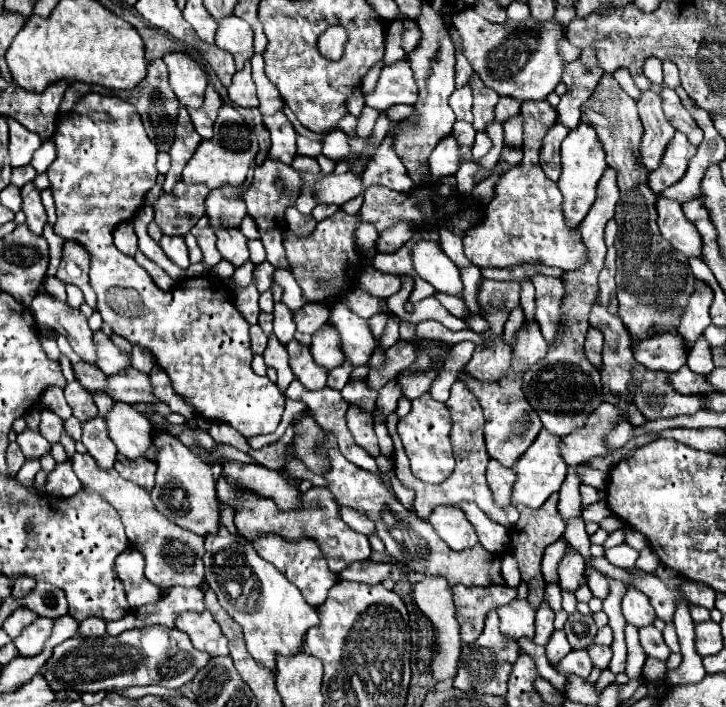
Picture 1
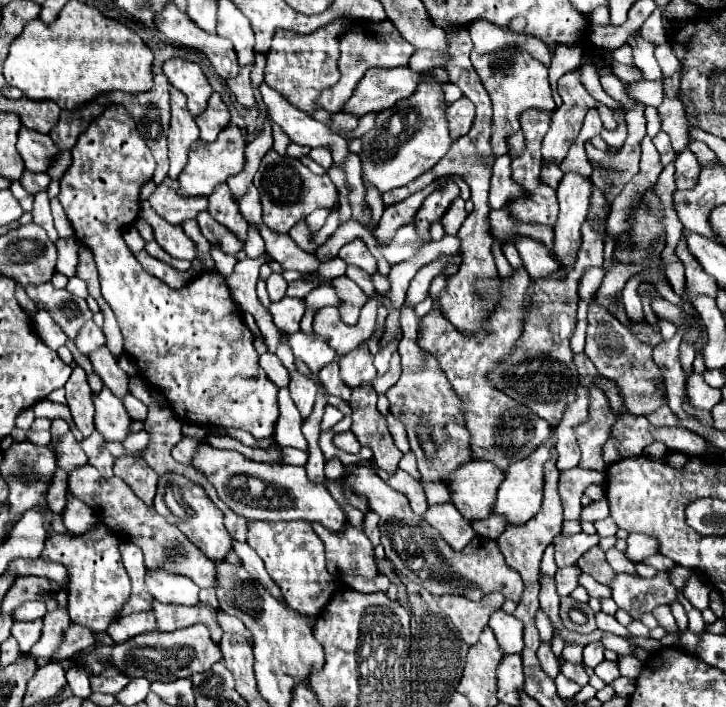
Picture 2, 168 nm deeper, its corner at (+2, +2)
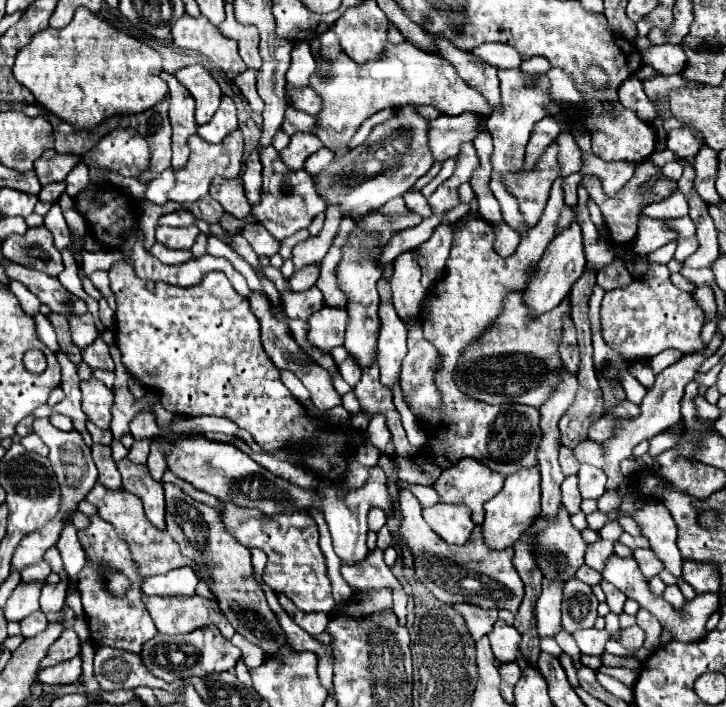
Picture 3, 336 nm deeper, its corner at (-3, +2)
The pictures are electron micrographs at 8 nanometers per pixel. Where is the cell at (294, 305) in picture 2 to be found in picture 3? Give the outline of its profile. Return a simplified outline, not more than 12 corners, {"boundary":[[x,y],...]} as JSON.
{"boundary":[[318,287],[302,293],[280,291],[288,319],[306,321],[322,309]]}

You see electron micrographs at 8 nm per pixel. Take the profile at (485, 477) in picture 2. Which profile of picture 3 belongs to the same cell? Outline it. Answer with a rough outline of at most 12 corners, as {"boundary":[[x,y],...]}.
{"boundary":[[472,457],[442,471],[434,489],[482,525],[504,477]]}

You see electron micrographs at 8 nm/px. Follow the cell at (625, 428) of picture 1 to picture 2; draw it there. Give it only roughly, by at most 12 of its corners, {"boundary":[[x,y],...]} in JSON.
{"boundary":[[589,387],[589,419],[575,427],[581,469],[607,469],[601,455],[615,417]]}

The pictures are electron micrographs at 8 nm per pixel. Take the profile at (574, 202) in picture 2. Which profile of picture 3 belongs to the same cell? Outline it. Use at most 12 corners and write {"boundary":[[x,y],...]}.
{"boundary":[[582,229],[552,239],[524,291],[534,313],[554,309],[584,273]]}

